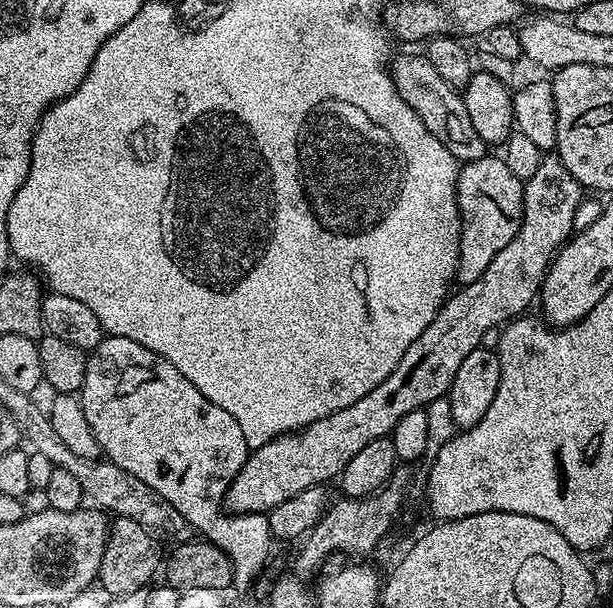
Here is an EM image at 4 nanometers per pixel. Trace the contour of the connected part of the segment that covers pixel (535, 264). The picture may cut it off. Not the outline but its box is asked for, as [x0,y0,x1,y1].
[223,155,585,516]

